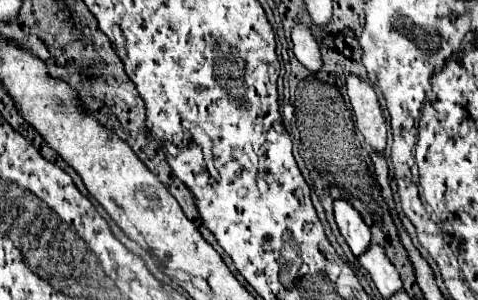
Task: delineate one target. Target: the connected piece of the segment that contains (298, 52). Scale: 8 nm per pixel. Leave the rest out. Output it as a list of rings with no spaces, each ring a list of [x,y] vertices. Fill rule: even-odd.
[[[297,23],[291,31],[291,39],[293,39],[293,53],[297,57],[297,61],[309,69],[313,75],[317,75],[323,67],[323,59],[321,59],[321,51],[319,51],[319,41],[315,39],[313,31],[309,25]]]

